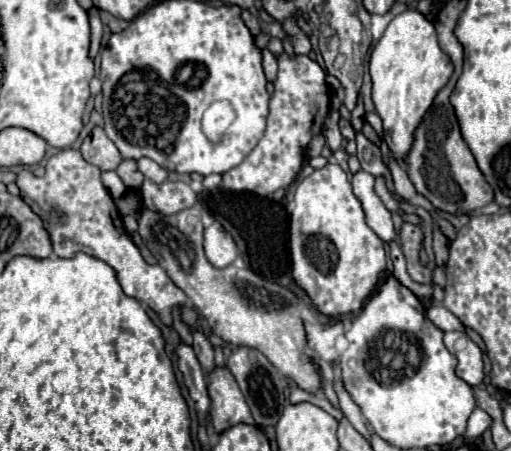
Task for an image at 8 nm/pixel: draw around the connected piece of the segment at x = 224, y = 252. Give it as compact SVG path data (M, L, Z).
M212 222L204 230L204 252L216 268L230 266L238 258L238 246L234 240L230 240L230 234L218 222Z

